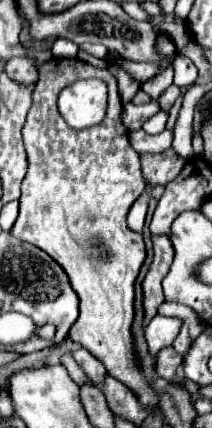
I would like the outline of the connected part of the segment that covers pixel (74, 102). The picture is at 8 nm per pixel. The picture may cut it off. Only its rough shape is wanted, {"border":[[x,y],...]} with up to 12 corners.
{"border":[[106,83],[68,85],[58,109],[72,129],[106,115]]}

